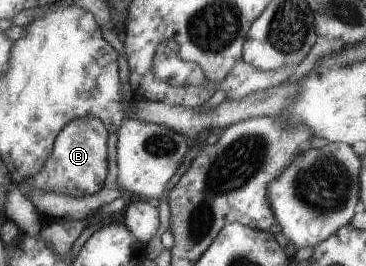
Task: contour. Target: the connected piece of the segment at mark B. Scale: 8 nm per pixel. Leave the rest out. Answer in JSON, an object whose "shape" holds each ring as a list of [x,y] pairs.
{"shape":[[[78,117],[61,130],[44,168],[31,179],[22,181],[18,188],[32,202],[30,192],[34,188],[44,192],[80,196],[92,196],[102,190],[106,168],[108,168],[108,130],[101,119],[96,117]]]}

